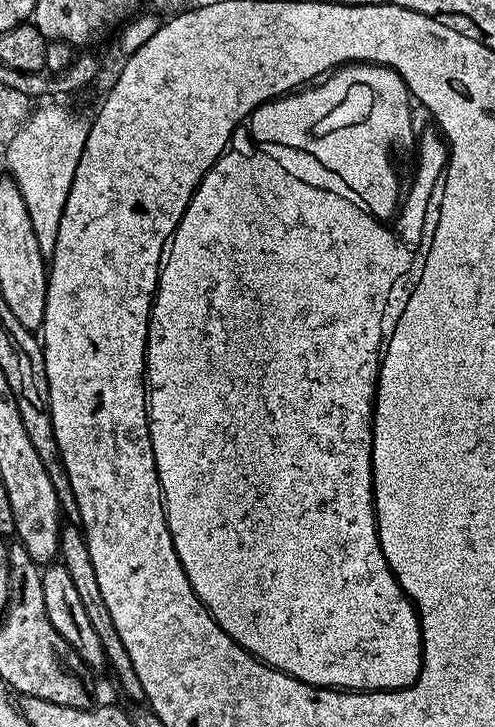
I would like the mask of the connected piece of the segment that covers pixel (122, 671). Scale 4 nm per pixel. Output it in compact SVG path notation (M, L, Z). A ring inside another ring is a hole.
M61 527L58 560L59 563L66 566L70 579L74 582L76 591L80 595L82 606L86 609L90 626L94 626L94 634L98 634L98 642L102 642L102 650L104 651L107 667L109 669L112 667L112 672L116 675L116 680L120 683L121 690L130 699L136 700L132 702L143 701L142 681L138 679L138 674L134 671L134 662L130 662L130 654L126 651L126 645L123 644L122 637L114 626L114 618L110 618L110 610L106 607L106 601L102 598L102 590L98 587L98 574L94 574L94 562L90 558L88 543L79 527Z

